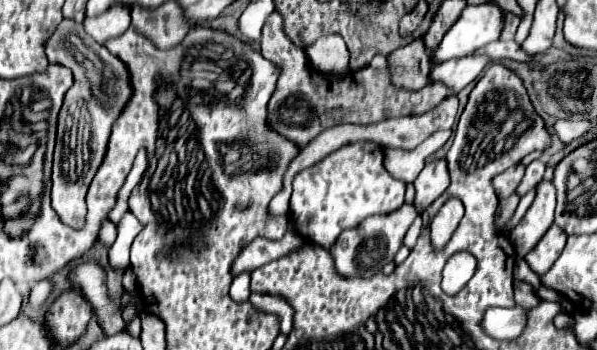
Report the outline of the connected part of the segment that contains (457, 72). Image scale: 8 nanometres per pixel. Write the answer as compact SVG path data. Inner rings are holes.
M468 54L462 58L452 58L446 62L438 62L432 68L430 80L438 80L442 84L446 84L448 88L454 88L454 92L460 92L464 86L468 86L470 82L474 82L482 70L488 66L490 58L482 56L482 54Z

